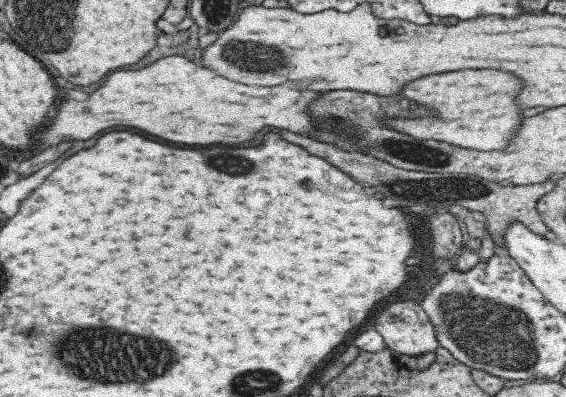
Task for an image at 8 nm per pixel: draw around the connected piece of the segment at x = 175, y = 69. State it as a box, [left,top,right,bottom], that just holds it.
[41,55,321,148]

